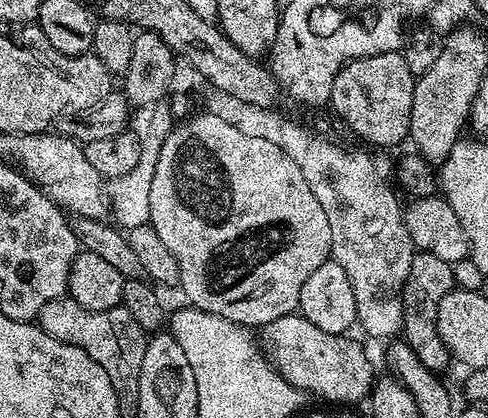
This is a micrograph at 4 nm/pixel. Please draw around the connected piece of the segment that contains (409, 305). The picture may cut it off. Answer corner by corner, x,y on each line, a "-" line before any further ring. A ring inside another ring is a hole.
420,251
414,252
411,271
407,275
407,283
401,292
403,299
403,340
415,351
419,363
431,372
440,374
441,369
451,365
449,348
443,343
437,326
437,312
443,295
447,295
455,287
453,266
448,261
439,259
439,255
431,255

